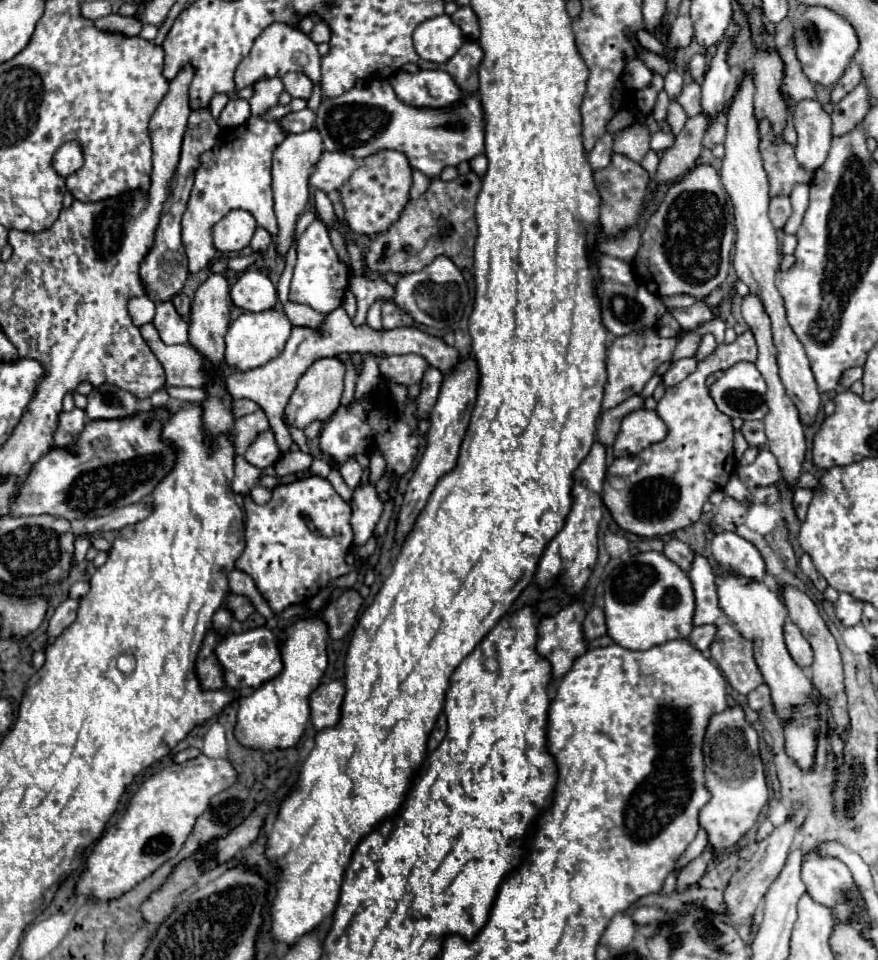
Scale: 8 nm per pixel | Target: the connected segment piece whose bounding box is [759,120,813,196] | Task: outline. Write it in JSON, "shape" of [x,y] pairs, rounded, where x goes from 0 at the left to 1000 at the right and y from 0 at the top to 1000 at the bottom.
{"shape":[[[874,125],[864,127],[864,140],[867,140],[867,163],[878,194],[876,196],[878,204],[899,204],[905,192],[924,190],[926,179],[915,177],[915,173],[910,173],[899,150],[885,148],[878,142]]]}

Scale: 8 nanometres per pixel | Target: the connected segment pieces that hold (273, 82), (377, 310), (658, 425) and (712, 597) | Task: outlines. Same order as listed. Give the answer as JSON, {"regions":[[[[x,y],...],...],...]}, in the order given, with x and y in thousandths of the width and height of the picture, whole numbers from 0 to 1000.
{"regions":[[[[300,81],[300,85],[290,85],[288,100],[286,100],[286,123],[281,125],[281,129],[268,131],[268,133],[254,133],[249,144],[247,144],[247,150],[229,163],[229,173],[224,175],[218,206],[213,210],[213,221],[208,223],[208,231],[206,231],[206,250],[211,256],[213,269],[215,269],[215,283],[218,285],[224,285],[240,275],[243,254],[240,254],[240,242],[238,240],[245,231],[249,231],[265,217],[279,217],[281,221],[288,223],[288,227],[293,229],[295,235],[306,240],[309,246],[315,244],[315,227],[313,227],[313,219],[311,219],[311,196],[309,196],[309,165],[311,165],[311,156],[322,148],[325,138],[318,133],[315,125],[302,127],[297,123],[297,119],[304,113],[318,108],[320,96],[322,96],[322,85],[318,81]]],[[[429,313],[427,317],[423,317],[420,325],[418,325],[418,338],[427,344],[432,344],[436,338],[434,338],[434,313]]],[[[726,427],[710,435],[707,450],[698,463],[698,475],[719,475],[728,473],[732,467],[753,460],[760,454],[760,444],[744,427]]],[[[792,579],[792,585],[785,594],[785,604],[792,615],[792,642],[789,650],[801,652],[801,650],[814,650],[821,644],[819,635],[819,621],[814,619],[814,600],[810,598],[810,590],[805,581]]]]}

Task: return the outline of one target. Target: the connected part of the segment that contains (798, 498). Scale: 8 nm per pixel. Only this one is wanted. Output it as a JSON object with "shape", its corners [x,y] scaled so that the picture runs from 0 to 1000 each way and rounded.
{"shape":[[[908,508],[905,510],[905,517],[903,517],[903,529],[908,533],[908,540],[915,544],[917,542],[917,535],[919,535],[919,527],[926,519],[926,513],[919,510],[919,508]]]}

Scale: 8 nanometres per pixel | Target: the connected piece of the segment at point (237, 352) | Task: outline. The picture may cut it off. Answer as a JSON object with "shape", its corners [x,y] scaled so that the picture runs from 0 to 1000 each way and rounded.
{"shape":[[[302,323],[295,327],[277,325],[268,335],[263,335],[259,348],[256,348],[256,377],[259,381],[268,381],[268,385],[288,385],[295,381],[302,381],[309,373],[315,373],[331,346],[331,335],[322,325],[315,323]]]}

